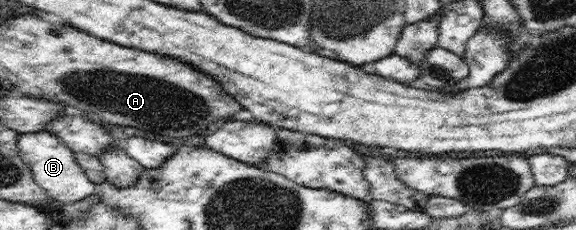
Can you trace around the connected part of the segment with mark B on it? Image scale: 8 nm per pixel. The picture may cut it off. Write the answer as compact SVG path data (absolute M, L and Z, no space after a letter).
M44 131L25 132L18 137L18 151L24 164L32 171L33 179L43 188L49 198L61 204L74 204L97 192L84 169L76 162L74 151L55 134Z

